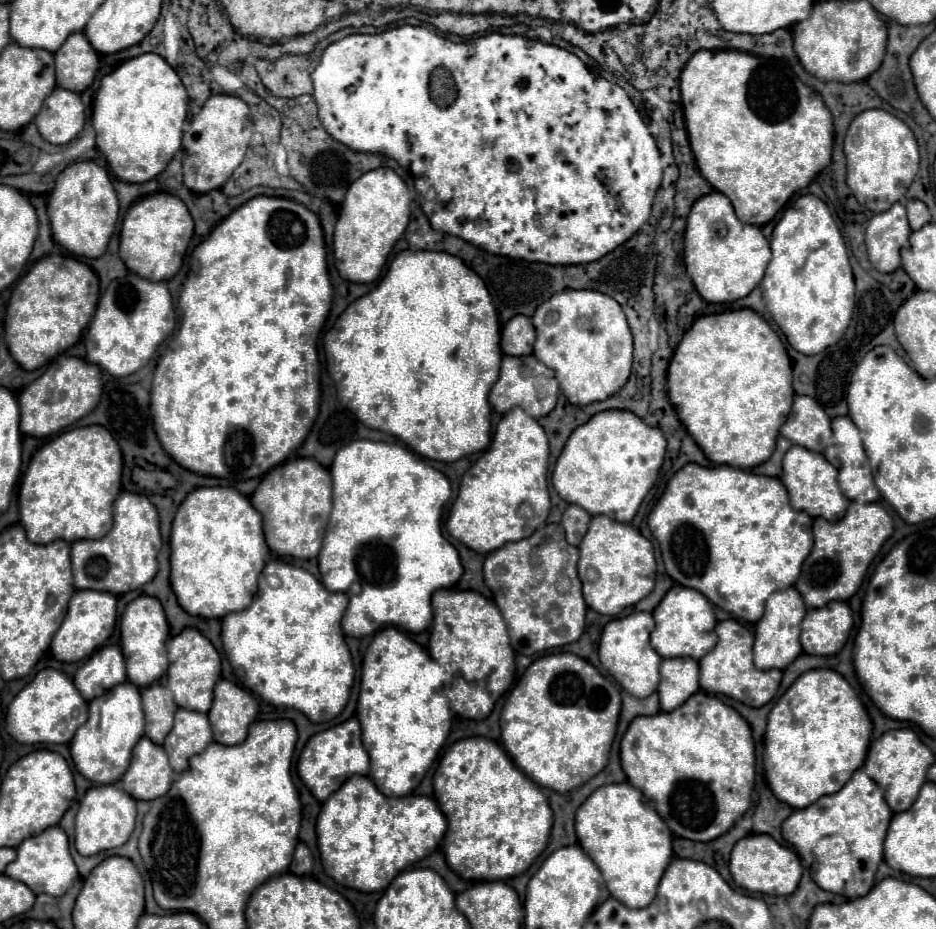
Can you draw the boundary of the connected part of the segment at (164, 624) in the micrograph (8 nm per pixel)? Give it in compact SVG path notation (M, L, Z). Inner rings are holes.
M140 595L132 603L126 605L120 621L122 631L122 653L126 659L126 673L128 681L136 683L136 687L148 687L152 681L158 681L168 669L168 653L166 653L166 639L168 639L168 621L164 609L156 597Z

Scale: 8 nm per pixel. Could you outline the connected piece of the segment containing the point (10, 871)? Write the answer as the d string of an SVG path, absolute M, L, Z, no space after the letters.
M58 825L48 827L46 831L42 831L40 835L32 837L32 839L24 839L24 843L20 843L20 847L16 851L18 851L18 857L16 857L16 861L12 861L6 867L6 875L16 881L22 881L34 893L46 893L46 895L60 897L72 887L74 879L78 877L74 859L70 855L68 837L62 831L62 827L58 827Z

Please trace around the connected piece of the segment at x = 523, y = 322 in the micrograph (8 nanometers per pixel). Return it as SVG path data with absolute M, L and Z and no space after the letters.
M516 315L504 325L500 347L506 355L516 355L516 357L530 355L534 339L536 339L536 331L530 319L524 315Z

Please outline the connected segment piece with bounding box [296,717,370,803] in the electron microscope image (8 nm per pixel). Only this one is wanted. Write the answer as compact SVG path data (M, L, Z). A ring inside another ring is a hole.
M352 717L342 725L336 725L332 729L320 731L314 737L310 737L304 751L300 753L296 769L304 785L312 791L312 795L320 803L324 803L336 789L340 789L346 783L346 779L354 775L368 775L370 765L368 765L368 753L364 751L360 741L360 723Z

